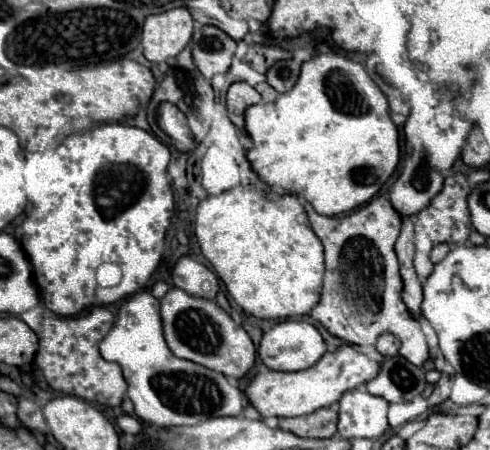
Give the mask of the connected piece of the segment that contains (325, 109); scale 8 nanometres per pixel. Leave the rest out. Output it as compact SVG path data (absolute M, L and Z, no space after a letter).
M322 44L318 46L318 54L314 54L314 58L310 62L304 62L302 64L302 72L300 72L300 78L296 82L296 86L290 90L290 92L284 92L284 94L277 93L274 89L262 89L262 98L264 102L270 104L254 104L246 110L244 118L246 118L246 132L250 136L250 140L254 142L254 148L248 150L248 160L252 162L254 170L260 174L260 178L264 182L268 182L270 186L274 186L274 190L278 194L302 194L310 204L312 208L318 212L318 214L324 214L324 216L336 216L336 214L342 214L342 212L350 212L362 204L366 204L368 200L372 200L378 190L382 188L382 184L392 176L392 172L396 170L398 162L400 162L400 134L398 134L398 128L396 124L392 122L390 114L388 114L388 102L386 102L386 96L382 94L382 90L374 84L374 80L368 76L368 72L364 70L362 64L356 64L352 60L348 60L346 56L340 56L340 54L334 54L330 50L330 46Z

